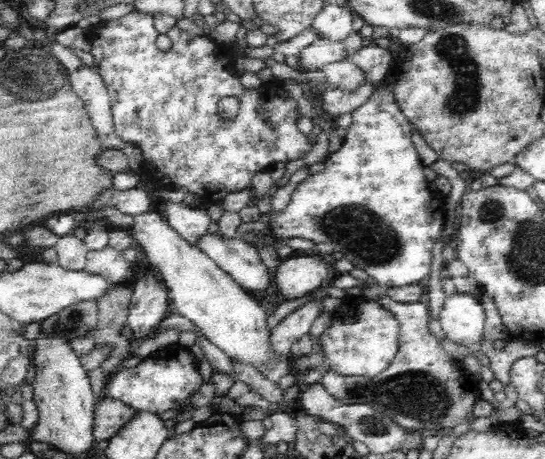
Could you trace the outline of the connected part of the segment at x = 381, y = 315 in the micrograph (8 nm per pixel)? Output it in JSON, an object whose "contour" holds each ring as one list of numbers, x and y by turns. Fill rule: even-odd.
{"contour":[[347,294,341,295,341,305,332,311,333,324,319,338,323,350,322,354,324,354,327,360,326,368,341,373,343,376,366,376,367,378,375,378,389,366,389,363,398,351,399,323,376,300,367,299,363,296,352,298]]}

